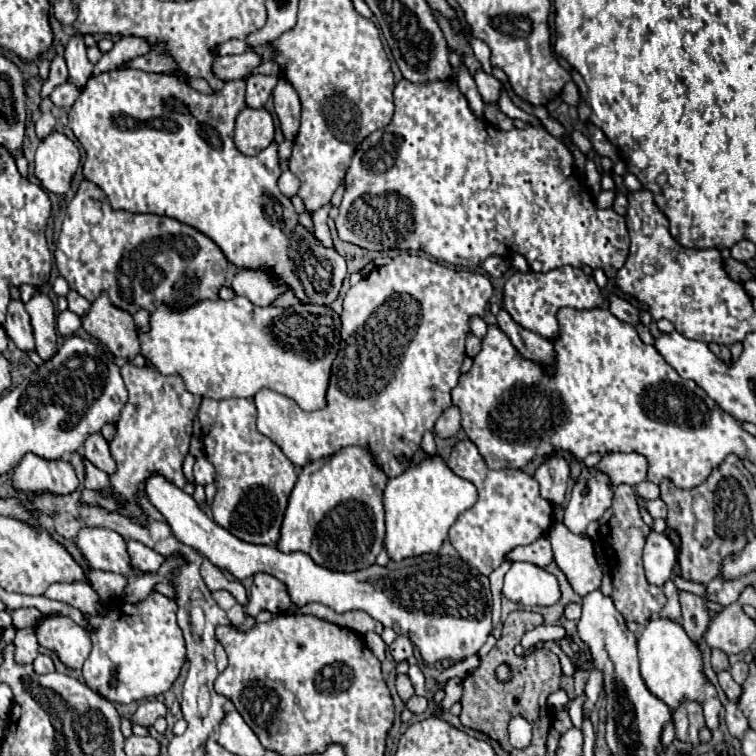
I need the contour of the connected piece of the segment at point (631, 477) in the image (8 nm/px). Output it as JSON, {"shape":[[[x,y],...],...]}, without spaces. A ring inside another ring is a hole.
{"shape":[[[608,453],[594,469],[604,473],[612,487],[618,487],[620,483],[634,487],[646,479],[648,463],[636,453]]]}

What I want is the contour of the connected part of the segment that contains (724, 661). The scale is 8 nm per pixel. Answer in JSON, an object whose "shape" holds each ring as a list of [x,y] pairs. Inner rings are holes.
{"shape":[[[714,649],[714,651],[712,651],[712,669],[714,669],[716,673],[730,669],[728,655],[726,655],[726,653],[722,653],[722,651],[718,651],[718,649]]]}

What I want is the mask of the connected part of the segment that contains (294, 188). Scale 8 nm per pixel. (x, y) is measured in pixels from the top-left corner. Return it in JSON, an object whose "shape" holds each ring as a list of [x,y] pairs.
{"shape":[[[284,171],[282,177],[278,179],[278,187],[284,195],[296,195],[300,189],[300,181],[290,171]]]}

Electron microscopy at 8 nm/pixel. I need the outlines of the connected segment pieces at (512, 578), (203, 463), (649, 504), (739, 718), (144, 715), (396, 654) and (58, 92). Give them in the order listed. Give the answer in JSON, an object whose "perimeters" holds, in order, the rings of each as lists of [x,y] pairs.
{"perimeters":[[[[512,563],[502,593],[524,607],[550,607],[560,601],[558,579],[532,563]]],[[[200,457],[196,459],[196,465],[194,465],[194,479],[198,485],[208,485],[214,481],[214,467],[212,463],[208,463],[206,457]]],[[[654,499],[654,501],[646,501],[646,511],[652,515],[652,519],[662,519],[666,515],[666,507],[662,499]]],[[[727,700],[724,707],[724,719],[729,732],[742,741],[744,731],[749,728],[749,724],[744,714],[740,713],[738,701]]],[[[144,701],[136,713],[132,715],[132,723],[134,725],[142,725],[142,727],[152,727],[154,721],[158,717],[164,717],[166,715],[166,705],[160,703],[160,701]]],[[[398,636],[397,639],[388,646],[388,650],[396,662],[407,660],[414,653],[415,646],[407,637]]],[[[62,83],[52,91],[50,99],[54,101],[54,105],[70,109],[74,105],[74,101],[78,99],[78,95],[80,95],[80,87],[76,87],[72,83]]]]}

